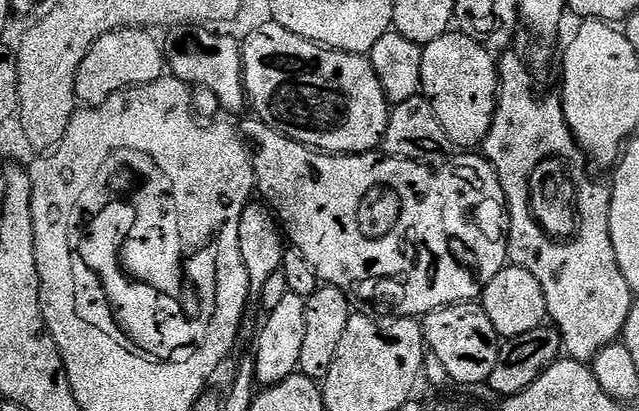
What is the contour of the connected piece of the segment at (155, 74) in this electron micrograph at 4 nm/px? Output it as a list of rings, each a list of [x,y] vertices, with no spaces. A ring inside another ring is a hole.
[[[118,28],[100,37],[87,50],[78,73],[74,75],[75,97],[83,105],[97,106],[125,88],[137,88],[140,84],[161,80],[164,75],[162,48],[150,36],[153,35],[145,28]]]

